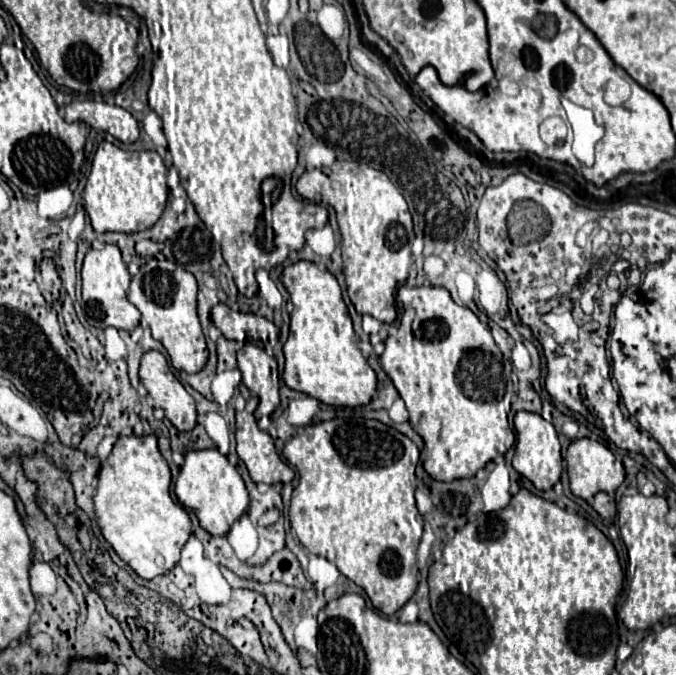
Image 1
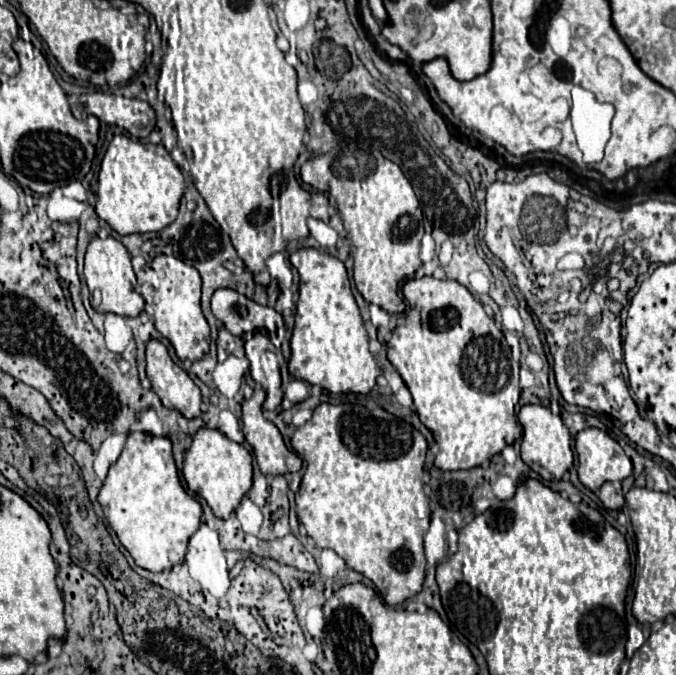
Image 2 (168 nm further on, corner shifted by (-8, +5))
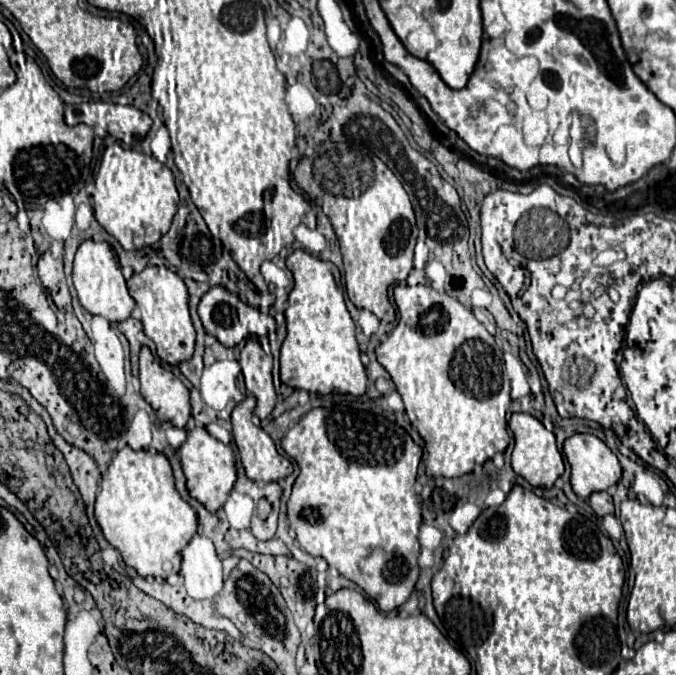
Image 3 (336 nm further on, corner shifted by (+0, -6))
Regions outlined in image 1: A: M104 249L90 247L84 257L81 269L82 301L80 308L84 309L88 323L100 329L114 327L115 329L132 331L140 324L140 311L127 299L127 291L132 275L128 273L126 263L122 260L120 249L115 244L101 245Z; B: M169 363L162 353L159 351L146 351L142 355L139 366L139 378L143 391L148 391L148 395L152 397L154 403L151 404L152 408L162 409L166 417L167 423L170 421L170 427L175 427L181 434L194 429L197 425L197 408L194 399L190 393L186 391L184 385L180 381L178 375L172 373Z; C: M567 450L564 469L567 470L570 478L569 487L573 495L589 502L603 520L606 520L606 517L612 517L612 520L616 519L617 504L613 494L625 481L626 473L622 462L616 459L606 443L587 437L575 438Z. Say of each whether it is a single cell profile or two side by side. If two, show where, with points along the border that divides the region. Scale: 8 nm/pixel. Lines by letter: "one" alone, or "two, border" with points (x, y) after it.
A: one
B: one
C: two, border (612, 496), (607, 492), (599, 491), (590, 503)

